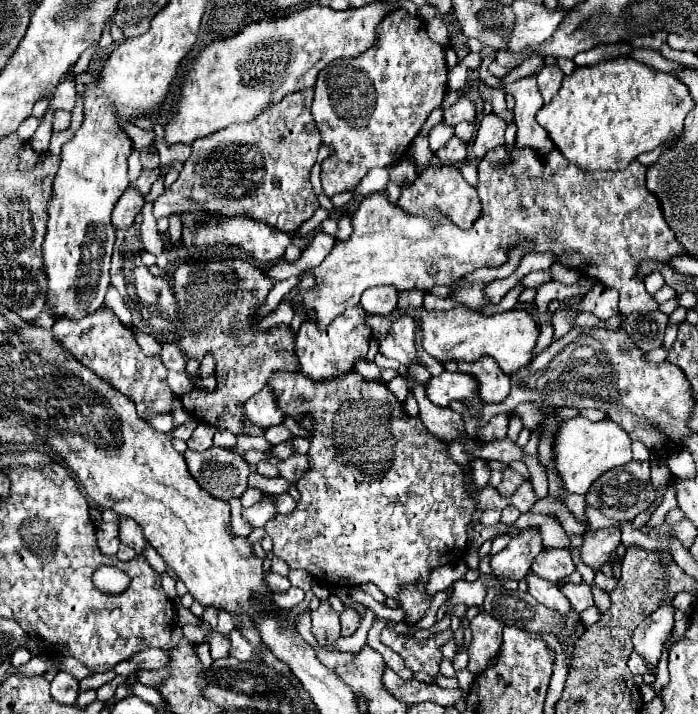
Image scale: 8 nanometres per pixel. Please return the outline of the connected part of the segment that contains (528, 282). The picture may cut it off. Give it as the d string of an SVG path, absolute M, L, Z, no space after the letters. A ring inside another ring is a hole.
M533 271L533 273L525 275L519 283L523 285L523 289L527 289L527 287L537 287L537 285L541 285L545 281L549 281L549 273L547 271Z

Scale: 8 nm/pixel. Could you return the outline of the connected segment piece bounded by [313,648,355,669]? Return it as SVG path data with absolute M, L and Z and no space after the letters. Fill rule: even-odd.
M321 648L313 649L321 663L332 669L339 665L345 665L347 663L350 663L353 660L353 657L355 656L355 654L347 652L342 653L336 650L328 651Z

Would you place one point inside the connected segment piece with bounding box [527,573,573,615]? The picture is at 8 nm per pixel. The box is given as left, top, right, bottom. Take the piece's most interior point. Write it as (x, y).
(550, 595)

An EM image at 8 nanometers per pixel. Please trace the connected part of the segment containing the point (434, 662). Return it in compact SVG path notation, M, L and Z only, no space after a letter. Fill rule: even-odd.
M385 627L381 633L381 643L397 651L413 673L427 673L431 677L439 675L439 665L443 659L439 651L443 639L439 635L431 635L423 641L415 641L413 637L403 637L393 629Z

